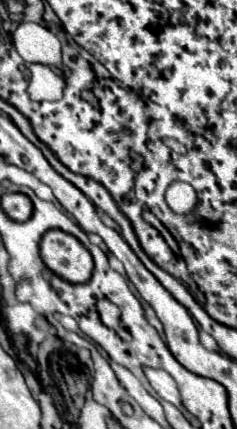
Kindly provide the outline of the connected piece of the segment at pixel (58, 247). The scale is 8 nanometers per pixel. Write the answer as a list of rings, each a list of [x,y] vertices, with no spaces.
[[[48,231],[40,241],[40,257],[48,269],[68,283],[84,283],[90,279],[94,261],[90,251],[64,231]]]

